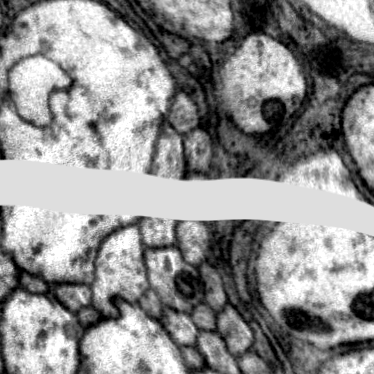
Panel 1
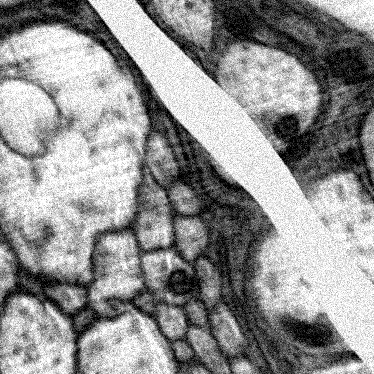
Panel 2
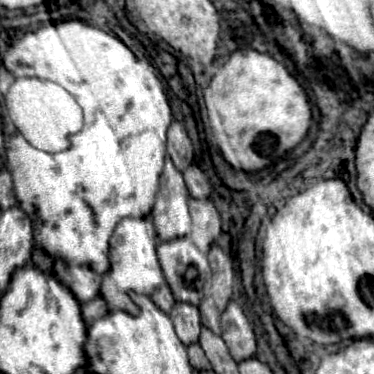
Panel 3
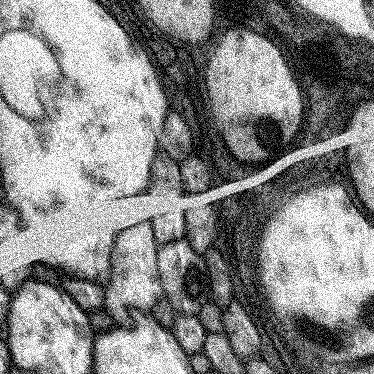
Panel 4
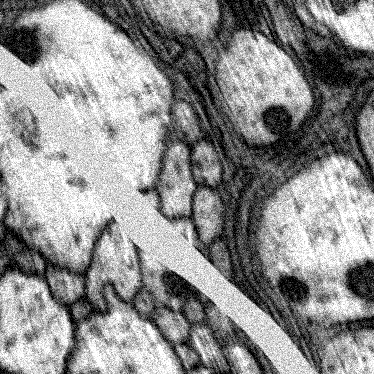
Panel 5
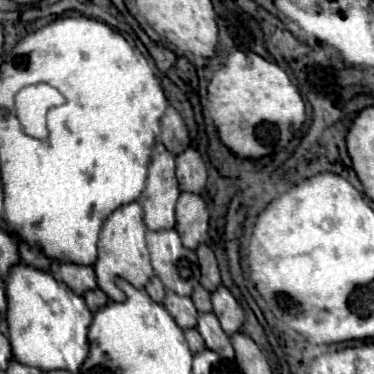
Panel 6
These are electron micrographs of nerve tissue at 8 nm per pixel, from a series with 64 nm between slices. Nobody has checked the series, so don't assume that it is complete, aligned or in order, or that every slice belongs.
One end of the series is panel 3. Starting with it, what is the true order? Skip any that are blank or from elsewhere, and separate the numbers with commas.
3, 2, 4, 1, 6, 5

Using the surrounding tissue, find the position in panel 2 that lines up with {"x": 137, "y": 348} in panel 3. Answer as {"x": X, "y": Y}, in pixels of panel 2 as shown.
{"x": 119, "y": 349}

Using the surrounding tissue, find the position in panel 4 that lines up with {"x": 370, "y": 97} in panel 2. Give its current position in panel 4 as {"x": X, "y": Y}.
{"x": 351, "y": 102}

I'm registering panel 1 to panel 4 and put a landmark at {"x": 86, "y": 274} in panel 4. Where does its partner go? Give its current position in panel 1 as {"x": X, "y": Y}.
{"x": 75, "y": 277}

